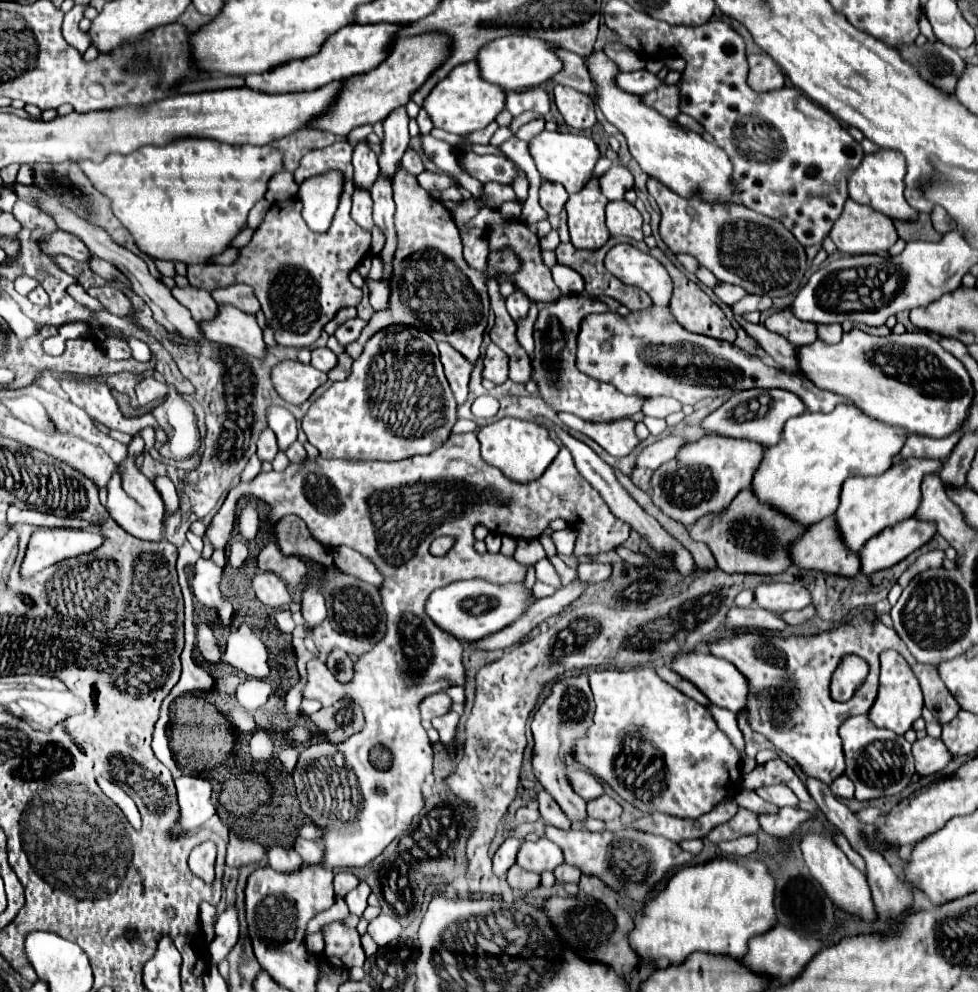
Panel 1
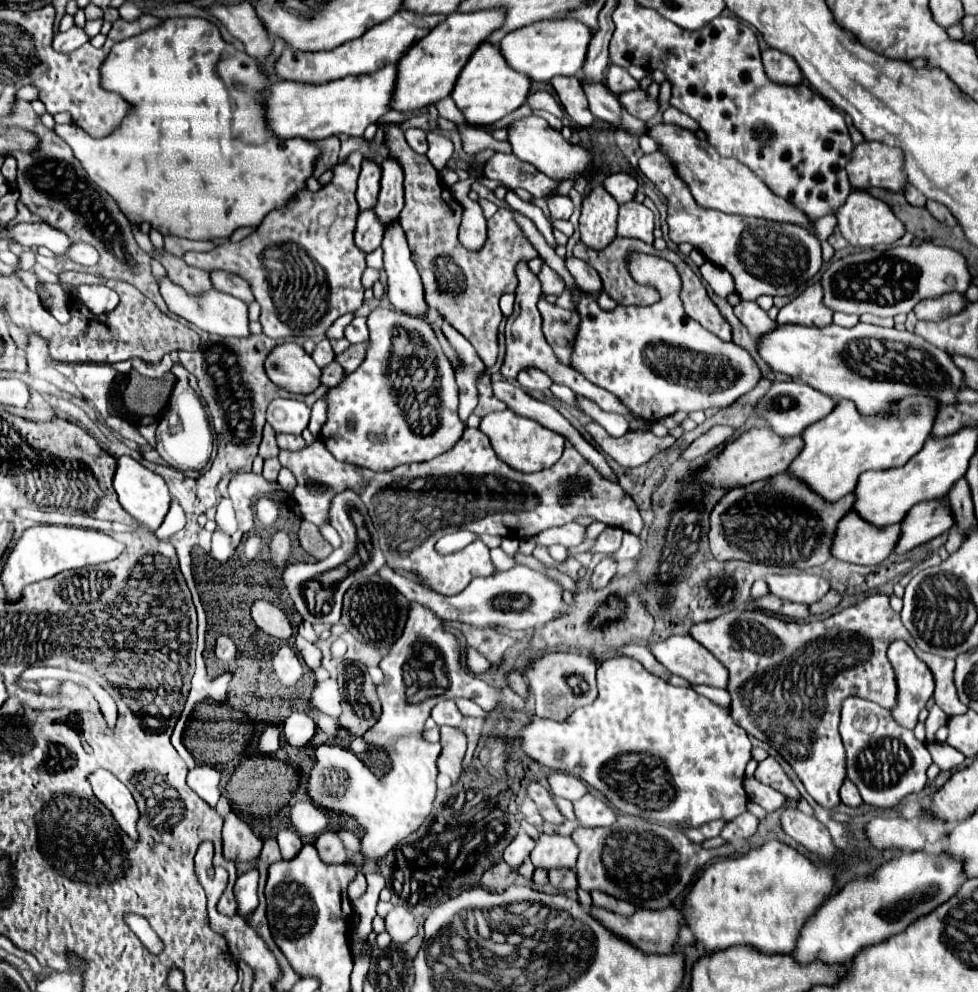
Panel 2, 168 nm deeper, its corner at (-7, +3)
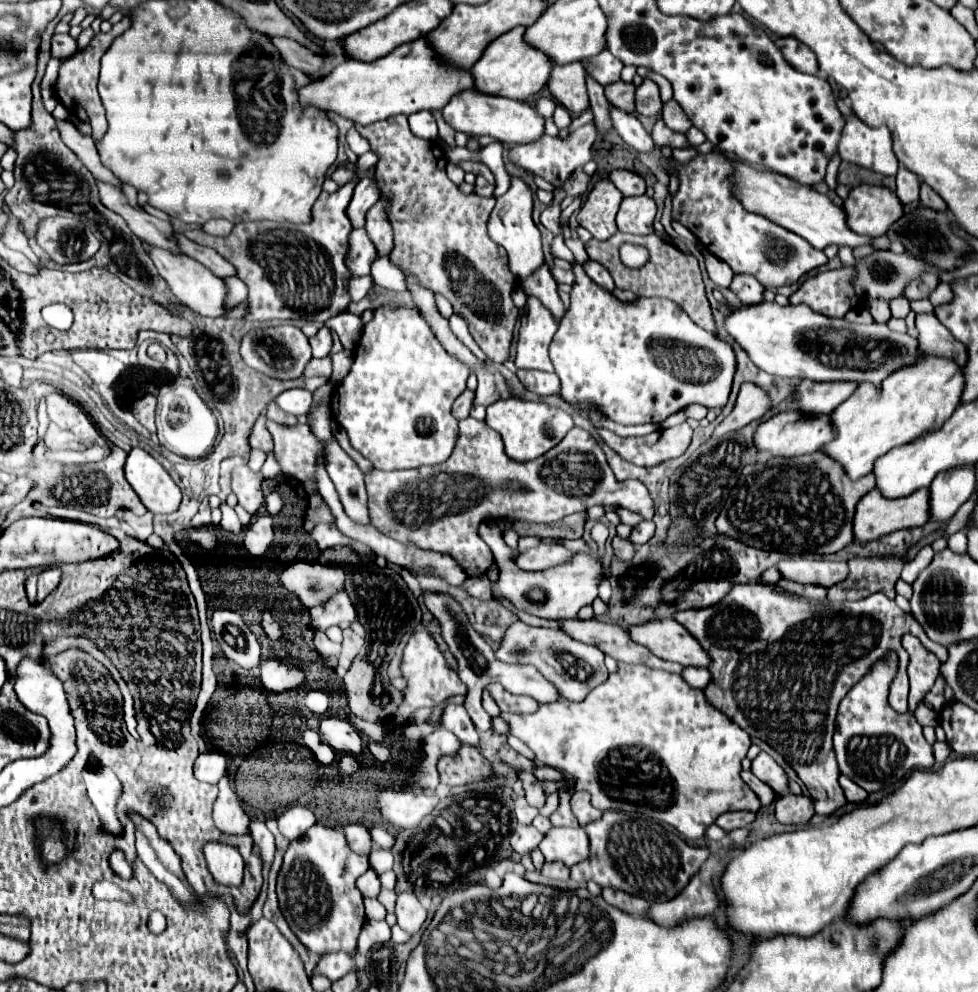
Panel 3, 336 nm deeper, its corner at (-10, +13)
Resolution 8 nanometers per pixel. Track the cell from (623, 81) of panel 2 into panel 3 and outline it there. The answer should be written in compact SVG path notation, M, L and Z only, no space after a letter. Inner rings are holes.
M607 50L583 60L583 66L585 66L587 76L591 76L595 82L599 82L603 86L617 82L621 76L621 70L623 70L623 62L617 60L615 56L611 56L611 52L607 52Z

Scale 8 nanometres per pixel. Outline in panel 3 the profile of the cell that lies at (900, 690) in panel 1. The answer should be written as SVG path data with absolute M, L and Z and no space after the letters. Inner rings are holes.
M913 634L903 636L903 648L909 652L909 712L913 712L939 676L939 660Z

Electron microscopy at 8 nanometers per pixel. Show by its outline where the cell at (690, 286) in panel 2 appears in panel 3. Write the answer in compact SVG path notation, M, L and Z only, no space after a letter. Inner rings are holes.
M617 232L613 234L609 240L599 242L599 240L589 240L585 244L585 250L589 254L591 260L603 264L609 274L615 280L615 286L621 290L631 290L637 296L659 296L659 298L669 298L673 302L677 302L695 324L699 324L703 330L707 332L715 332L715 324L713 324L713 316L711 316L711 306L707 302L705 296L705 286L701 280L701 272L699 272L699 264L695 260L693 254L685 254L679 248L675 248L673 244L665 242L663 238L659 238L657 234L649 234L649 236L631 236L631 234L623 234ZM623 242L631 242L631 244L639 244L645 246L649 250L649 262L645 262L641 268L627 268L621 260L619 260L619 246Z

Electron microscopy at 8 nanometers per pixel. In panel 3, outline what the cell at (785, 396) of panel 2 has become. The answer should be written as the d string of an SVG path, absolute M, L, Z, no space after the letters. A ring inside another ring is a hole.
M801 380L797 386L797 402L801 412L809 416L831 414L839 404L843 404L853 392L857 384L851 382L813 382Z

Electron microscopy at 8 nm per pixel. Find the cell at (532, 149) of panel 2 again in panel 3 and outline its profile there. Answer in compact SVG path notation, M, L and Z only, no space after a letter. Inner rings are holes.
M475 88L451 96L451 100L441 112L443 112L443 120L451 128L455 128L457 132L465 132L469 136L489 134L501 140L503 144L529 144L543 136L545 120L537 114L537 110L529 108L519 100L511 100L503 96L485 96L483 92L475 92Z

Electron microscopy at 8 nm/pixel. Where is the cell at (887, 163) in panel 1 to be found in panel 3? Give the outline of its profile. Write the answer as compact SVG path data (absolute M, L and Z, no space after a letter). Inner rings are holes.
M855 114L845 118L843 136L839 140L839 154L843 160L879 174L897 174L897 156L891 150L891 134L887 126L871 128Z

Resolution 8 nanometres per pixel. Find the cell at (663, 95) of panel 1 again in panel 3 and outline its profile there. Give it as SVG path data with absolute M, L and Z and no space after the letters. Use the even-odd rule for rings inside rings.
M623 82L609 84L605 86L605 96L611 104L615 104L615 108L627 114L635 114L635 86L633 84L623 84Z

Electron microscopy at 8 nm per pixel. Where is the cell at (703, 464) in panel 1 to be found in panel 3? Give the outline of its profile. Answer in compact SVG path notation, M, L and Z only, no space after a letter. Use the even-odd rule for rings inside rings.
M779 412L765 420L755 432L755 446L759 452L771 452L773 456L803 456L815 450L821 450L835 438L835 426L831 424L829 416L807 416L799 412Z

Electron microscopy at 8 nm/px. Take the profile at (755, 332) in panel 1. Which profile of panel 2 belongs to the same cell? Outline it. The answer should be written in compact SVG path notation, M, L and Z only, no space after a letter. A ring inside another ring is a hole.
M742 300L738 306L734 306L734 314L748 328L748 332L754 338L760 338L760 334L764 334L764 330L772 330L772 326L776 326L776 322L770 320L768 314L756 302Z

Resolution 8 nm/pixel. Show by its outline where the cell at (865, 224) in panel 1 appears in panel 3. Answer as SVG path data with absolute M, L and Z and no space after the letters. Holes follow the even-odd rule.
M855 186L843 202L847 224L857 234L883 236L887 228L903 216L903 204L887 186Z

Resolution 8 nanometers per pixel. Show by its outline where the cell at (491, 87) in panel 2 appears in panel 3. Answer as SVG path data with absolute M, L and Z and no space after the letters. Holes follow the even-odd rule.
M517 26L507 34L499 36L497 40L493 40L483 52L483 56L475 62L471 72L475 78L475 88L479 92L493 96L507 96L513 100L525 100L529 96L535 96L547 84L551 76L551 68L553 68L553 60L545 52L527 44L525 26Z

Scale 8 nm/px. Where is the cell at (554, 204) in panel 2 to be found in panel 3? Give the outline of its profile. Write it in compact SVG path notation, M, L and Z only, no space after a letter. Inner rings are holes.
M549 204L549 206L541 212L541 224L543 224L553 236L559 236L559 234L561 234L559 216L561 216L561 206L559 206L559 204Z

